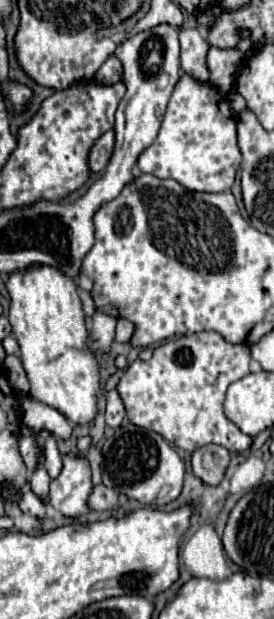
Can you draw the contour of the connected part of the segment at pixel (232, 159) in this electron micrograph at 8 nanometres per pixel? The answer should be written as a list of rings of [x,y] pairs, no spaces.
[[[182,74],[170,96],[162,128],[156,140],[138,156],[136,166],[144,174],[152,174],[156,178],[172,178],[192,192],[226,192],[234,184],[240,162],[242,154],[236,144],[236,118],[230,110],[226,94],[214,88],[210,82],[196,82],[196,78],[190,74]]]

